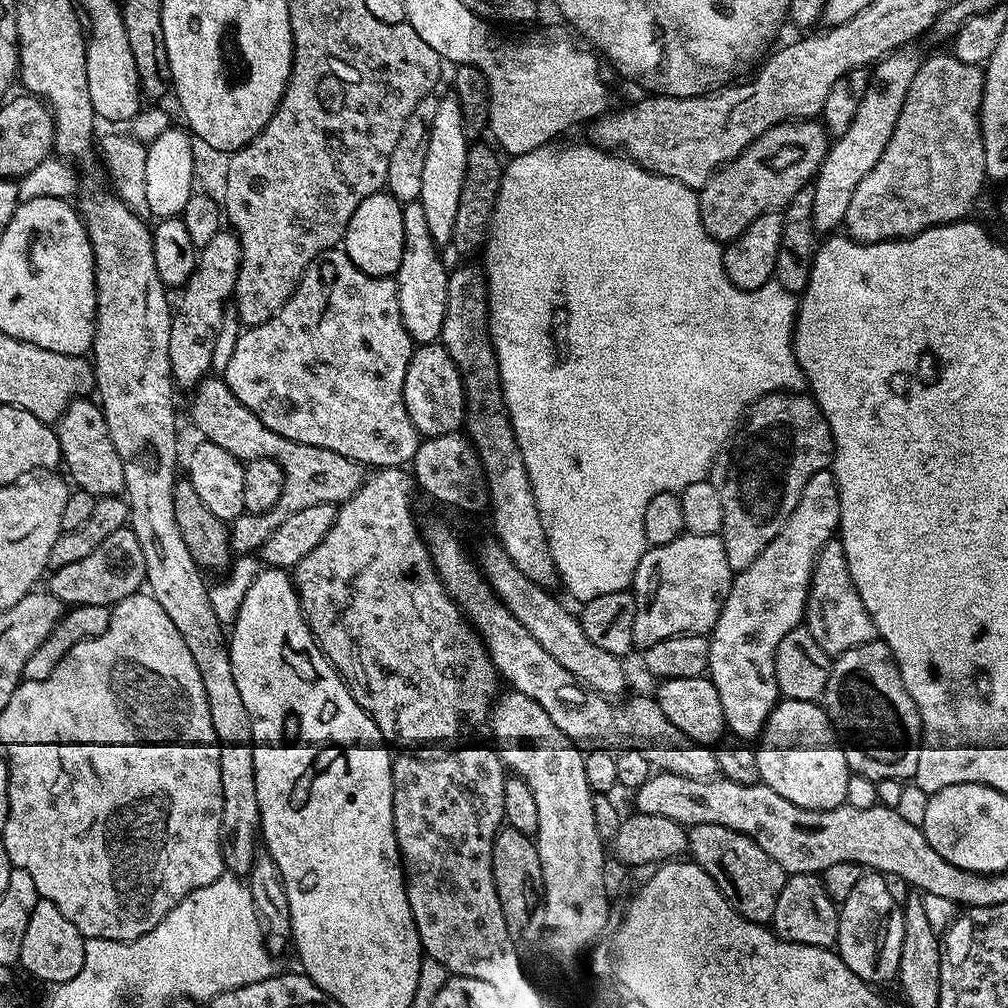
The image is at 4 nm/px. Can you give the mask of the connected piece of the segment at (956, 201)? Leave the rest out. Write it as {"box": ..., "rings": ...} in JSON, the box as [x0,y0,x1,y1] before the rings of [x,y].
{"box":[843,55,986,244],"rings":[[[956,55],[932,56],[921,63],[918,74],[914,74],[914,82],[910,82],[910,94],[906,94],[906,102],[902,106],[902,114],[898,114],[898,126],[894,126],[894,134],[890,134],[890,146],[882,150],[882,158],[878,158],[878,166],[858,182],[858,190],[854,190],[854,199],[850,202],[850,210],[846,210],[843,227],[847,235],[859,244],[877,244],[883,240],[905,240],[908,236],[917,236],[927,228],[937,228],[940,224],[955,224],[963,220],[976,204],[980,191],[986,185],[984,174],[984,143],[980,133],[980,103],[984,97],[984,68],[979,64],[967,64]]]}

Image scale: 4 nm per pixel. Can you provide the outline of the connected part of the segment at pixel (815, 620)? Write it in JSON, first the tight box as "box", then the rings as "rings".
{"box":[803,538,877,658],"rings":[[[838,538],[822,546],[812,568],[812,581],[808,587],[803,623],[810,630],[810,634],[814,634],[818,646],[822,646],[822,650],[826,650],[826,654],[833,658],[854,646],[862,646],[877,639],[876,627],[854,586],[854,578],[850,578],[846,550]]]}

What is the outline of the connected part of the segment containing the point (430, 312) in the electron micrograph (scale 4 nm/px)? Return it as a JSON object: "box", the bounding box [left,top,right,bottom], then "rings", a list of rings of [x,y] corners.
{"box":[395,202,449,344],"rings":[[[419,202],[403,205],[404,249],[400,269],[395,274],[398,302],[402,306],[402,320],[410,338],[416,344],[435,344],[440,339],[442,318],[446,318],[446,294],[449,269],[440,261],[441,249],[430,238],[426,227],[426,213]]]}

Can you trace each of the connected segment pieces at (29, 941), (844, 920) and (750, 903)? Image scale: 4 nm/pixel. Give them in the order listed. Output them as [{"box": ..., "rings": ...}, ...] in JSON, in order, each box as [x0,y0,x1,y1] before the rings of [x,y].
[{"box":[19,899,86,986],"rings":[[[40,899],[34,906],[26,934],[23,935],[19,967],[24,967],[34,979],[44,984],[57,986],[70,982],[82,970],[82,962],[86,958],[85,939],[78,926],[74,926],[74,922],[70,922],[70,918],[66,918],[66,914],[54,906],[54,902]]]},{"box":[835,874,904,986],"rings":[[[865,874],[858,886],[854,886],[850,898],[839,905],[838,911],[840,921],[835,947],[842,962],[846,962],[846,966],[868,984],[881,986],[891,980],[893,983],[900,974],[904,922],[902,906],[890,898],[883,875]]]},{"box":[688,824,786,925],"rings":[[[694,824],[688,828],[688,852],[691,859],[718,886],[733,910],[752,920],[756,924],[767,925],[774,914],[774,906],[778,906],[778,894],[782,894],[782,886],[786,873],[758,842],[754,842],[746,834],[738,834],[738,830],[730,830],[726,826],[710,826]]]}]

